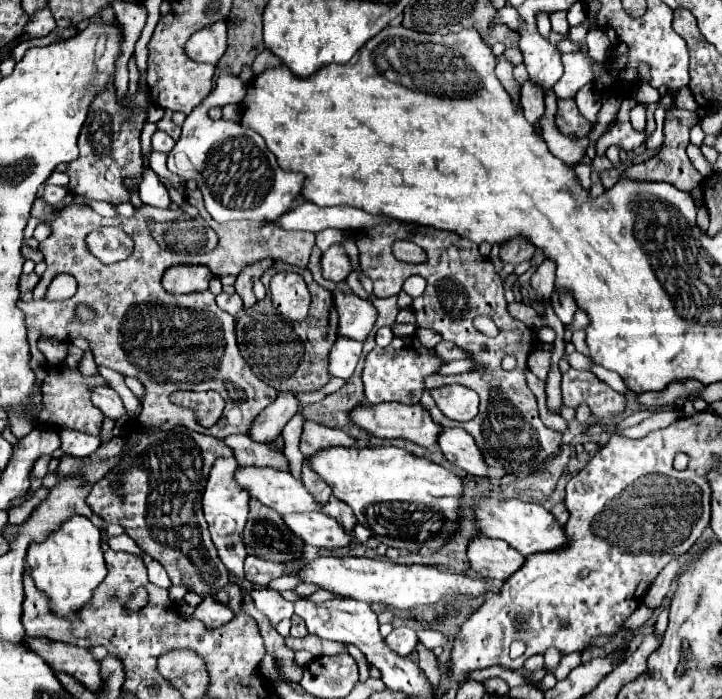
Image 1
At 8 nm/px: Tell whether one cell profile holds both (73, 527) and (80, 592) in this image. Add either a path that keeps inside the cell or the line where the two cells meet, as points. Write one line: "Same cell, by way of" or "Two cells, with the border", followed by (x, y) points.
Same cell, by way of (78, 550)

